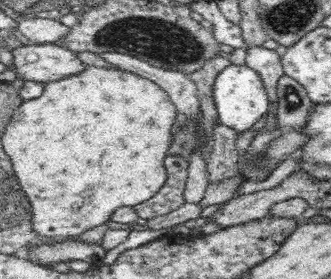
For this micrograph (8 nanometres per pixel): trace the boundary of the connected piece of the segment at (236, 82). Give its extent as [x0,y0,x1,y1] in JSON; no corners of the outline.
[213,64,270,134]

